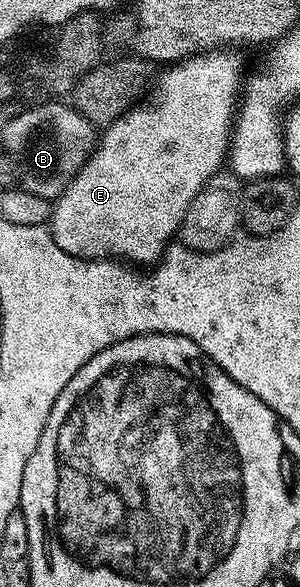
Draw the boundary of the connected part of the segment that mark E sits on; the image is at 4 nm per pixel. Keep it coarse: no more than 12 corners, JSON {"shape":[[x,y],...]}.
{"shape":[[235,51],[164,66],[54,200],[76,259],[154,265],[228,158]]}

